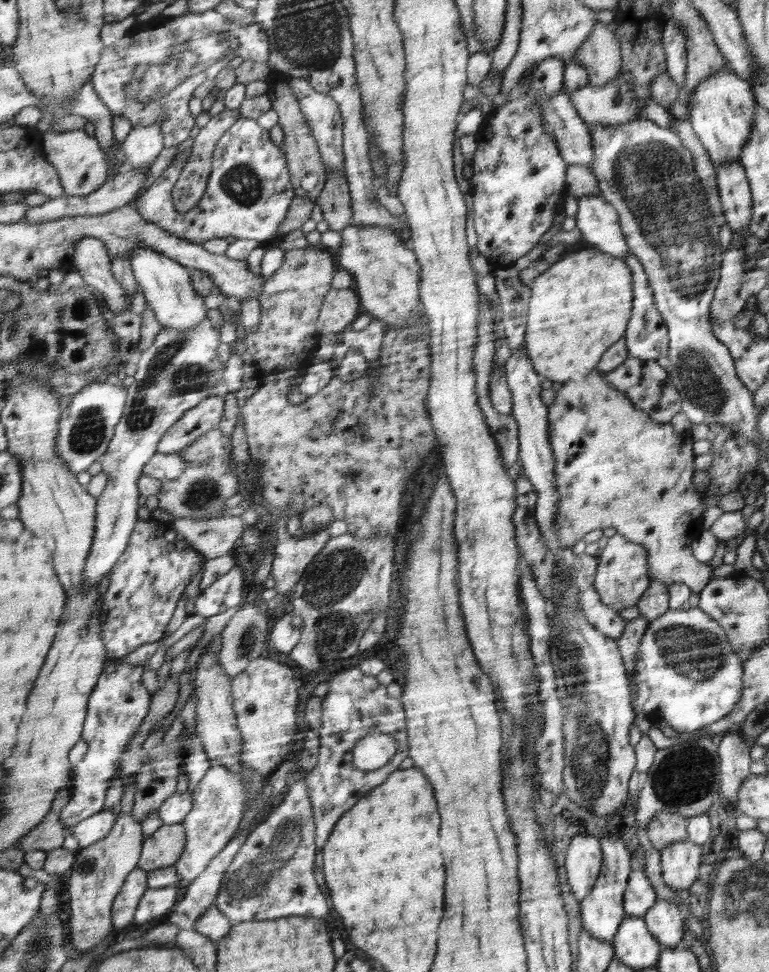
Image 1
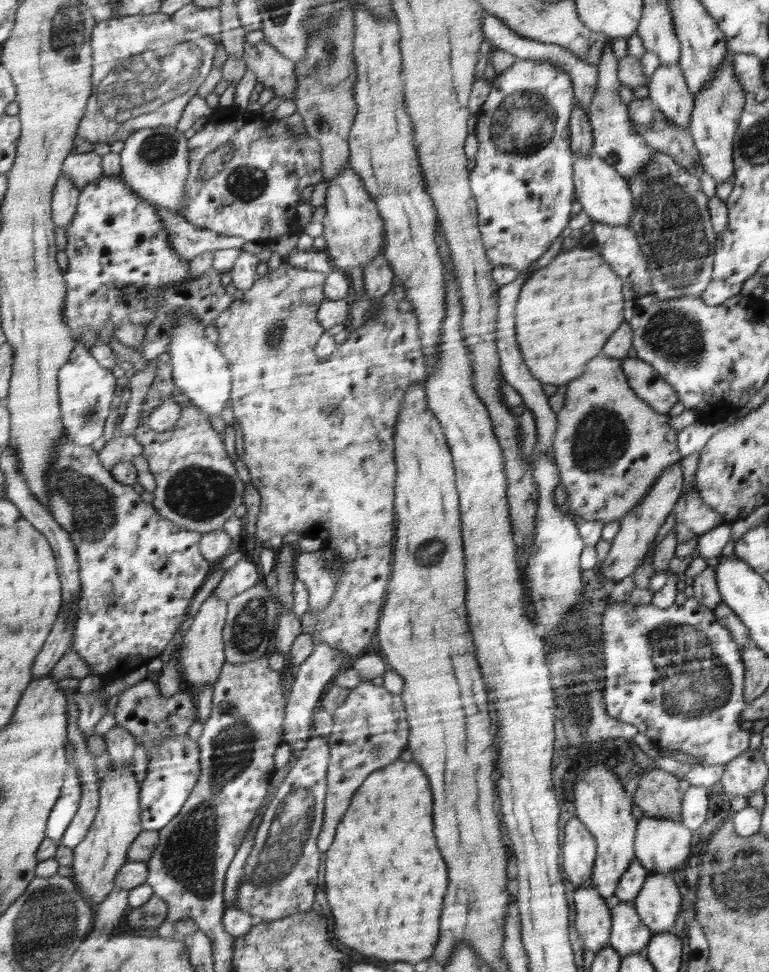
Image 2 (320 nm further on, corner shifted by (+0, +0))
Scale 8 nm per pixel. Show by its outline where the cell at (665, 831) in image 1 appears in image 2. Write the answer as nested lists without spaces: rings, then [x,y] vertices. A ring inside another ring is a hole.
[[[653,769],[640,779],[633,795],[644,815],[681,822],[685,794],[676,775]]]

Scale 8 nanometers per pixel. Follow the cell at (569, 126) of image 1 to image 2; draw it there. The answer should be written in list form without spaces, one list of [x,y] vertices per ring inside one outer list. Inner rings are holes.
[[[592,150],[589,154],[579,154],[575,162],[576,200],[580,202],[591,222],[603,222],[610,226],[630,225],[635,212],[636,200],[632,196],[626,178],[607,161],[602,160]]]

